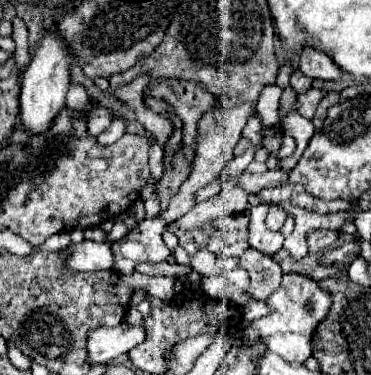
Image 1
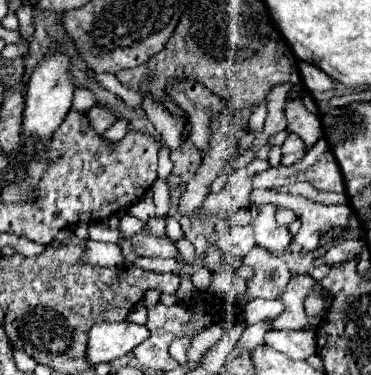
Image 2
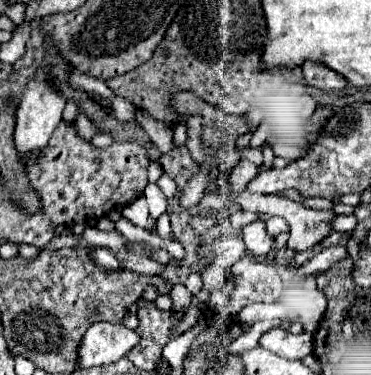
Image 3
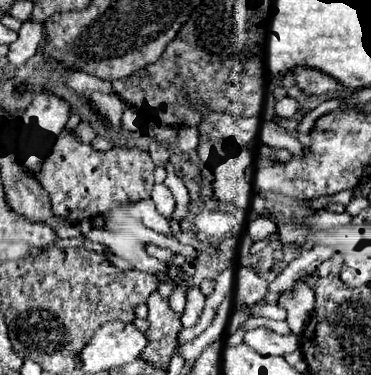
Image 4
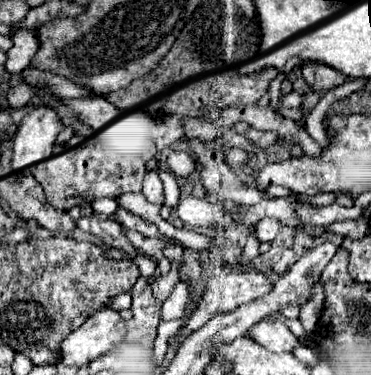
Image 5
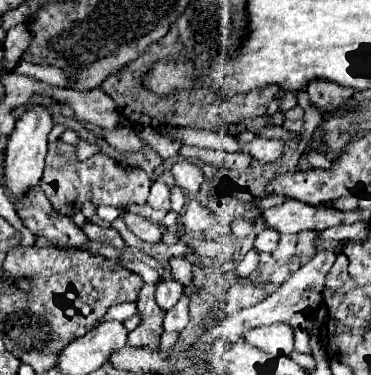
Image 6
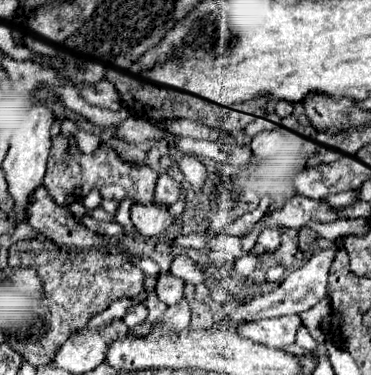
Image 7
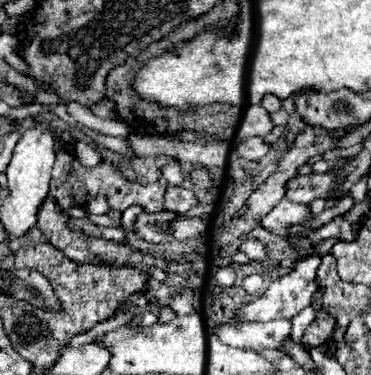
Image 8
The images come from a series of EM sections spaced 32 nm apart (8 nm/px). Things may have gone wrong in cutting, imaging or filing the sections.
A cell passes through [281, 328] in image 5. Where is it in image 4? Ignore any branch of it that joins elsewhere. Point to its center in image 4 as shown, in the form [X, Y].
[263, 340]

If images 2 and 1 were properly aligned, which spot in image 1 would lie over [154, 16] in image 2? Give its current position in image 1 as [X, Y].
[144, 22]

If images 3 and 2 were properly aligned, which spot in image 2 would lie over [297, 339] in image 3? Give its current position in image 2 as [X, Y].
[300, 337]

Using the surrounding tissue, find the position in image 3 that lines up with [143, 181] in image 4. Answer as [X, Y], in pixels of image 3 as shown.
[137, 180]

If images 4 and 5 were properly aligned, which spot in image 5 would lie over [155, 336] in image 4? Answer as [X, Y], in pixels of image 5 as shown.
[138, 325]

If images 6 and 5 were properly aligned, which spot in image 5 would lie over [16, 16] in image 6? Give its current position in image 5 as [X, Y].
[20, 25]

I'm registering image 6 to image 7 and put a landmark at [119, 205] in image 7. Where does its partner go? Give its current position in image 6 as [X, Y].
[116, 212]

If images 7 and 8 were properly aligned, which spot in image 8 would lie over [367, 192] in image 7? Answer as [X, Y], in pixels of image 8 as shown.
[357, 197]

